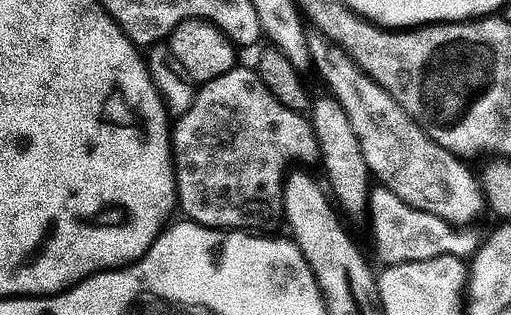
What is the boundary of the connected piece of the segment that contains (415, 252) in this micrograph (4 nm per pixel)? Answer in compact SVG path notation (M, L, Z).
M380 186L377 189L370 196L370 217L372 216L372 240L376 243L376 256L382 265L413 264L439 256L471 258L481 250L482 240L467 227L447 224L434 214L411 208L389 188Z

